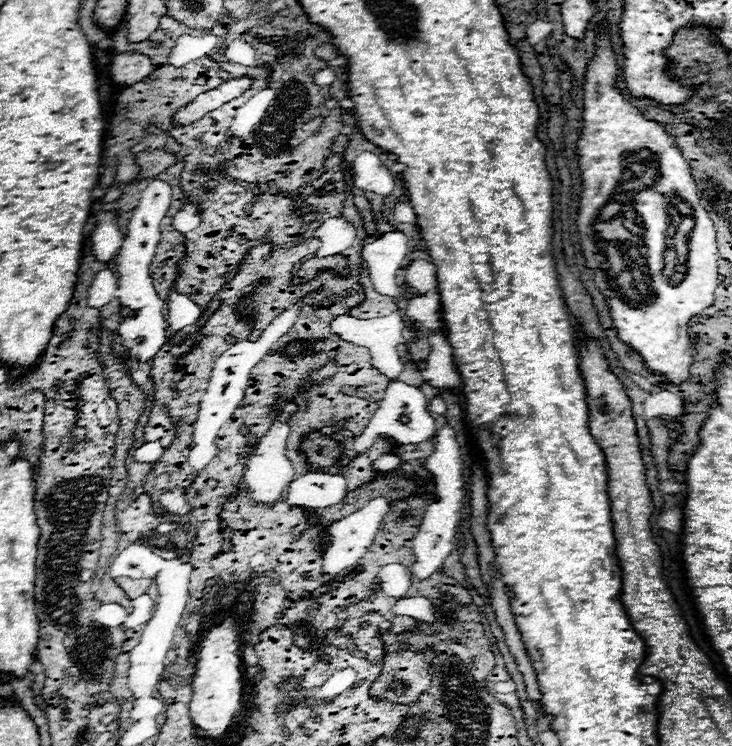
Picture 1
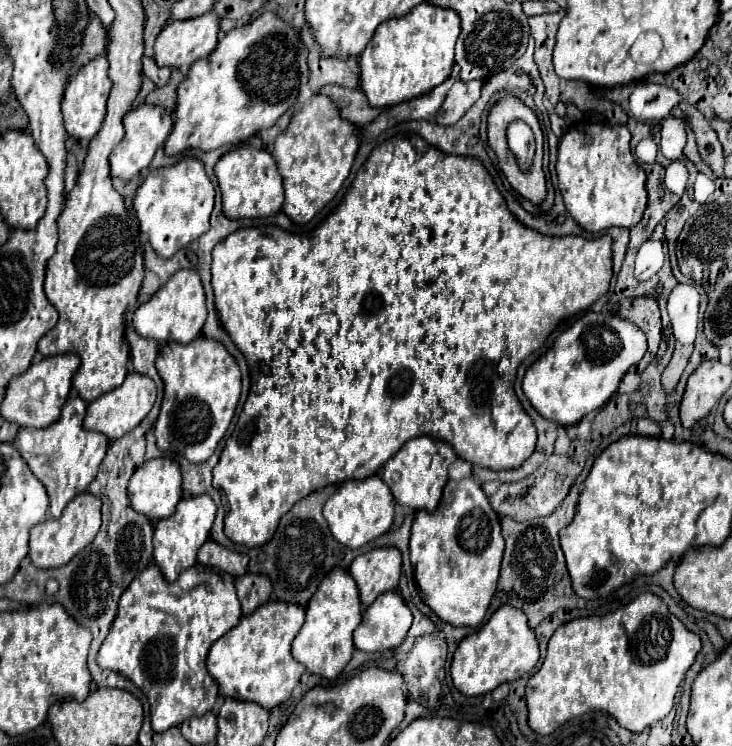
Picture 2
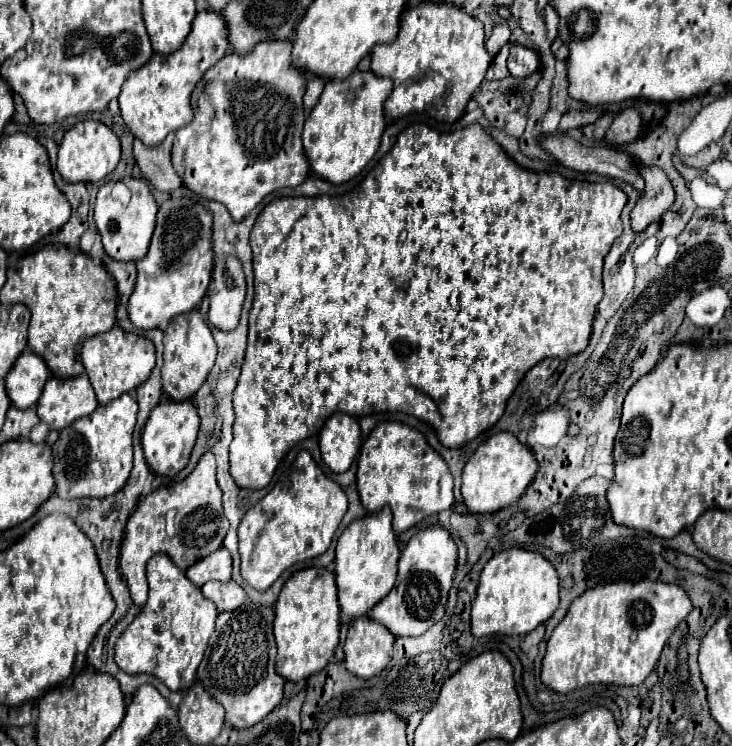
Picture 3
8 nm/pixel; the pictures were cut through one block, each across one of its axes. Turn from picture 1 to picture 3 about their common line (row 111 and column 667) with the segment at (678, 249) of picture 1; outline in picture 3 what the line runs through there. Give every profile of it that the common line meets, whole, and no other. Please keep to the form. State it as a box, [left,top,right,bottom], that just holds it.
[542,580,692,692]

